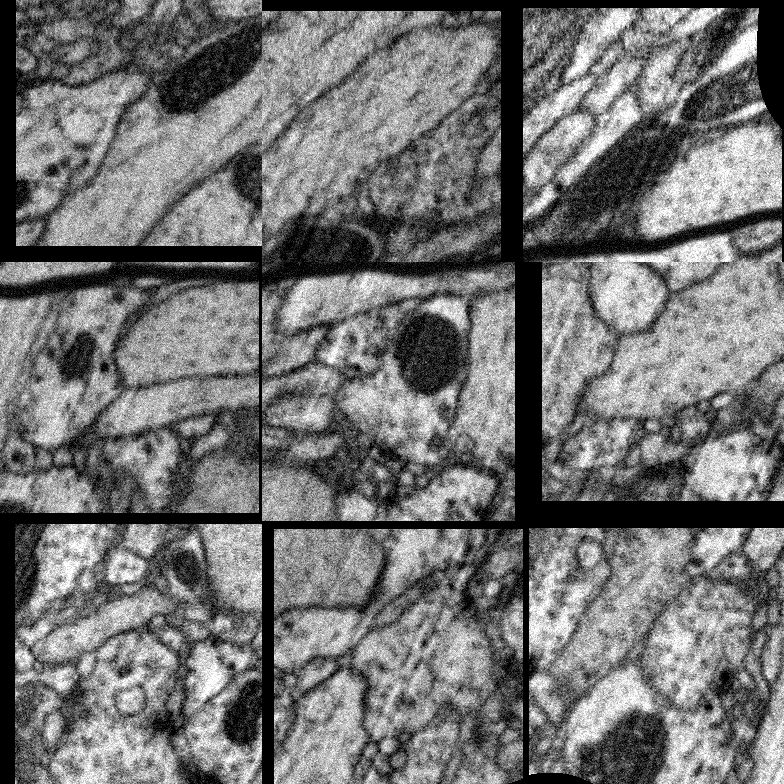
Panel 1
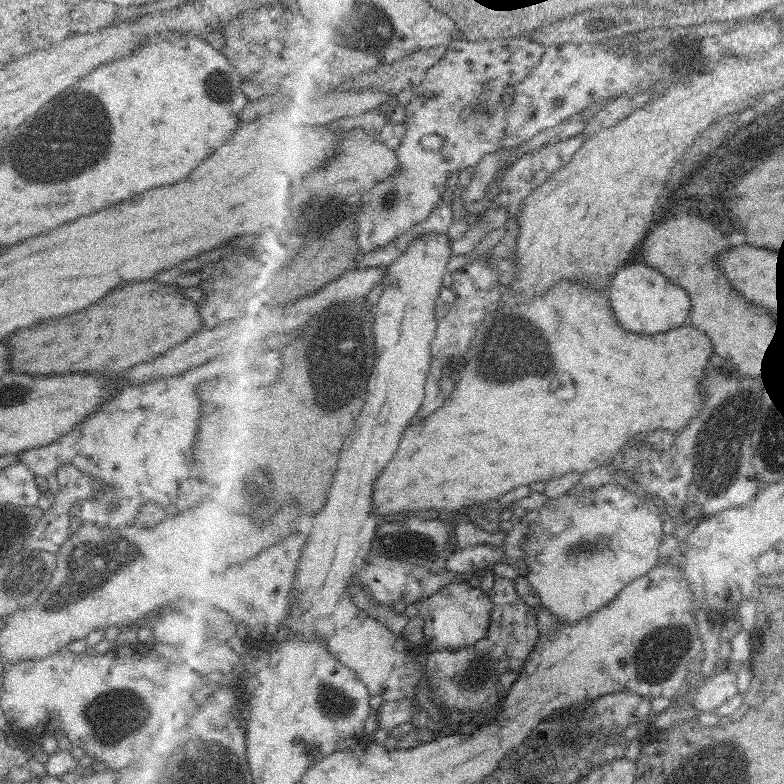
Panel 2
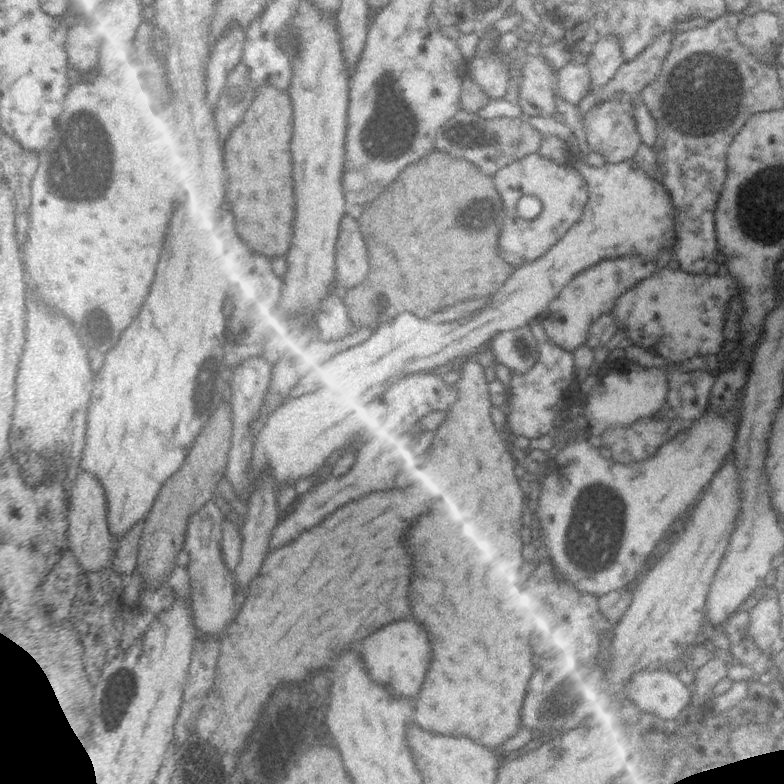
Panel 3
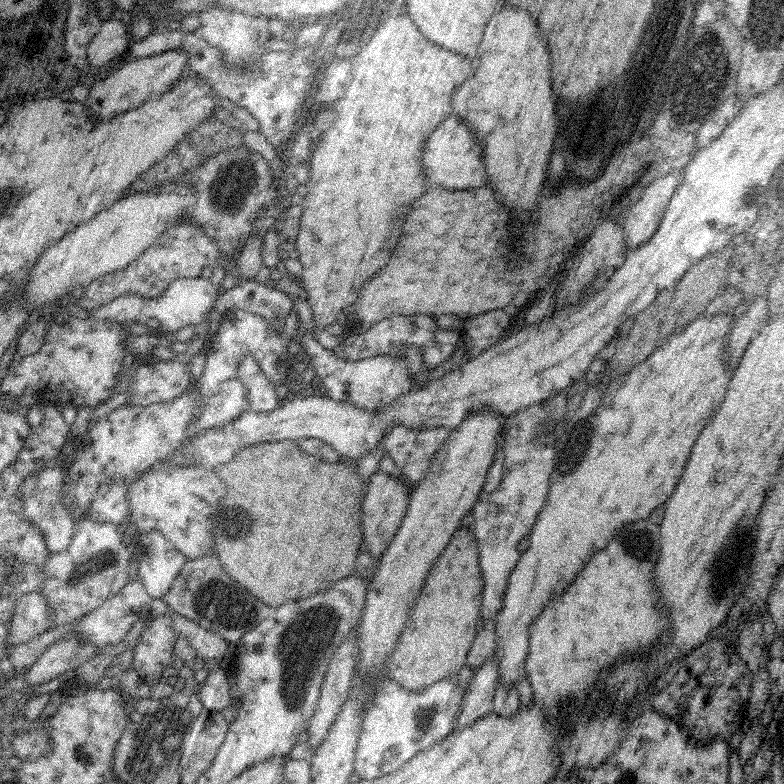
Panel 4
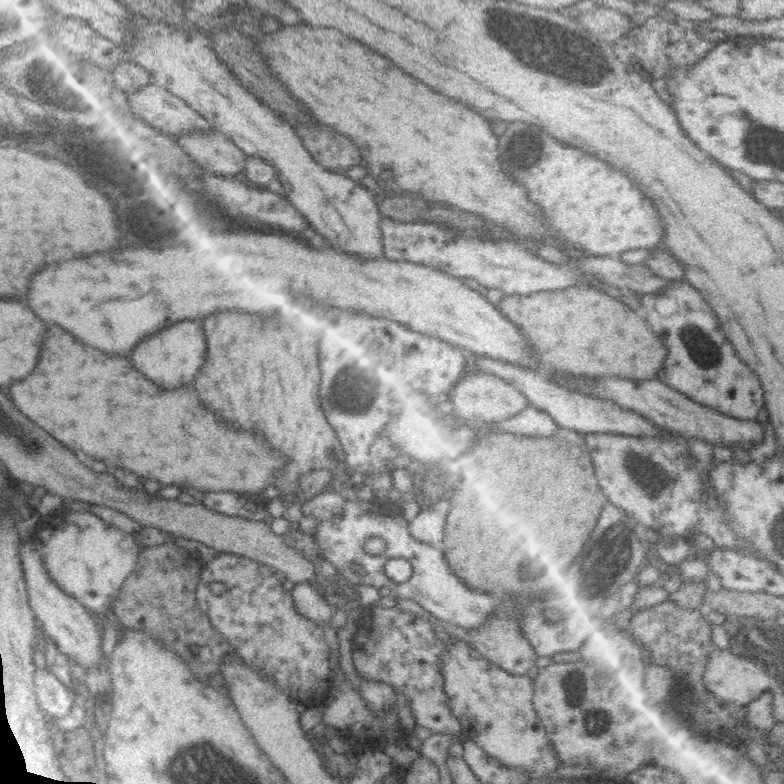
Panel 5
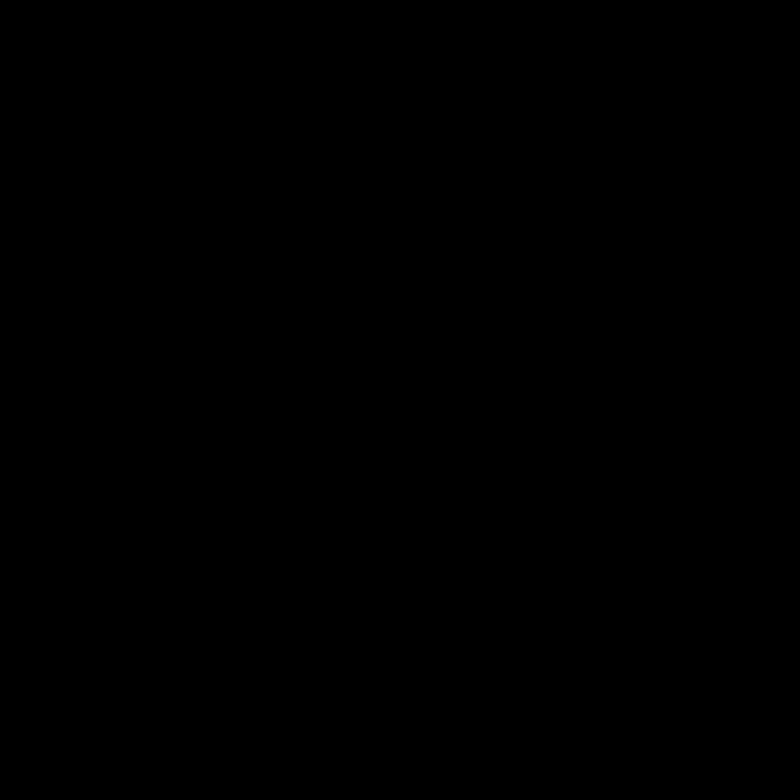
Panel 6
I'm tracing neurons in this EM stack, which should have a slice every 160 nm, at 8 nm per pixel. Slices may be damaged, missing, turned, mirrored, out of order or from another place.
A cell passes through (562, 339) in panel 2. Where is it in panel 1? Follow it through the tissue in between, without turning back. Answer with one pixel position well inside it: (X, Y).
(713, 338)

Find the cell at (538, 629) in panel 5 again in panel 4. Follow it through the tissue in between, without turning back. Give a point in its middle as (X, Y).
(158, 563)

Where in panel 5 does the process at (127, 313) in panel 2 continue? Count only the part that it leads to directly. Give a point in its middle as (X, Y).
(573, 331)

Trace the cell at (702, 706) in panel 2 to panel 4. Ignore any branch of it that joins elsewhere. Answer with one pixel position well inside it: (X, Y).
(112, 42)

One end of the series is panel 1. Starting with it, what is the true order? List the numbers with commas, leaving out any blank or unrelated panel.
1, 5, 4, 3, 2

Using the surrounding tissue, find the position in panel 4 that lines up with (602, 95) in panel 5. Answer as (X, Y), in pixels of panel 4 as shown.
(678, 614)

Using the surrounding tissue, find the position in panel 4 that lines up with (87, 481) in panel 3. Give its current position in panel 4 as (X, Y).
(713, 410)

